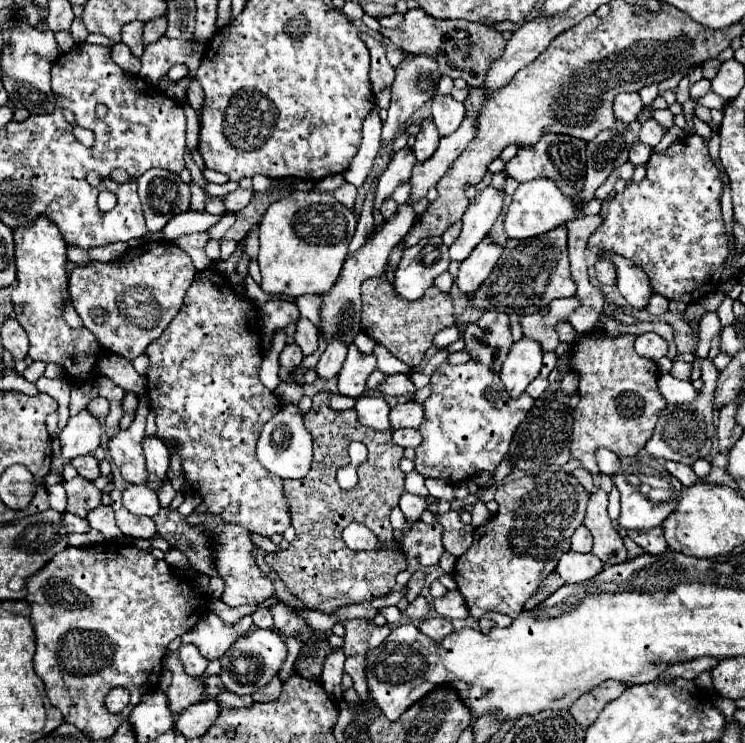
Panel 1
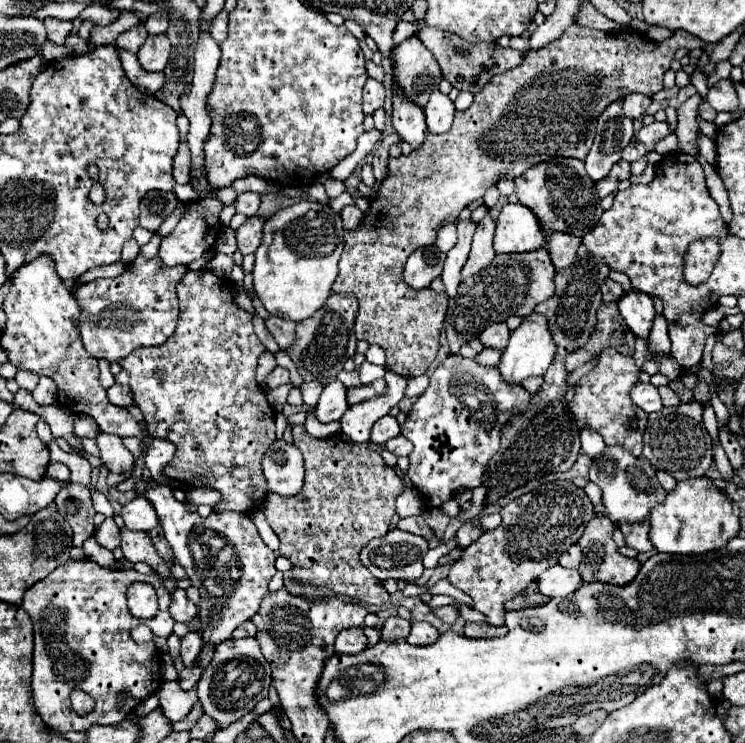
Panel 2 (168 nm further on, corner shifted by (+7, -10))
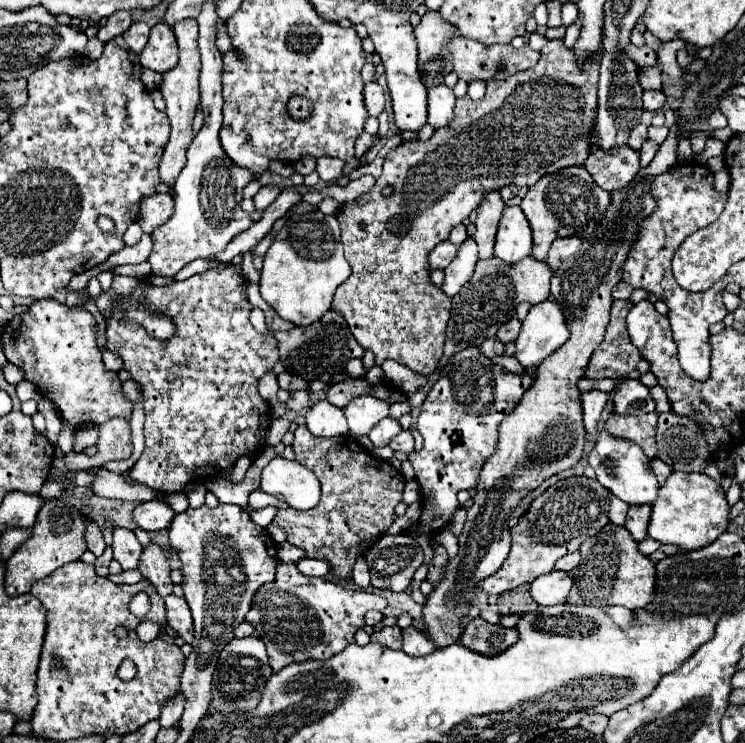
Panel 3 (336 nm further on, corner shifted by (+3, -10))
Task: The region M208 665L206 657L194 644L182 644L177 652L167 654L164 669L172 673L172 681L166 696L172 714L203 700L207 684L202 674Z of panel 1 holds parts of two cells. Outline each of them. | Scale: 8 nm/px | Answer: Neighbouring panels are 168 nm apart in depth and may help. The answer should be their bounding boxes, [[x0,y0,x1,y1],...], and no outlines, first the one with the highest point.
[[177,644,209,676],[164,652,207,714]]

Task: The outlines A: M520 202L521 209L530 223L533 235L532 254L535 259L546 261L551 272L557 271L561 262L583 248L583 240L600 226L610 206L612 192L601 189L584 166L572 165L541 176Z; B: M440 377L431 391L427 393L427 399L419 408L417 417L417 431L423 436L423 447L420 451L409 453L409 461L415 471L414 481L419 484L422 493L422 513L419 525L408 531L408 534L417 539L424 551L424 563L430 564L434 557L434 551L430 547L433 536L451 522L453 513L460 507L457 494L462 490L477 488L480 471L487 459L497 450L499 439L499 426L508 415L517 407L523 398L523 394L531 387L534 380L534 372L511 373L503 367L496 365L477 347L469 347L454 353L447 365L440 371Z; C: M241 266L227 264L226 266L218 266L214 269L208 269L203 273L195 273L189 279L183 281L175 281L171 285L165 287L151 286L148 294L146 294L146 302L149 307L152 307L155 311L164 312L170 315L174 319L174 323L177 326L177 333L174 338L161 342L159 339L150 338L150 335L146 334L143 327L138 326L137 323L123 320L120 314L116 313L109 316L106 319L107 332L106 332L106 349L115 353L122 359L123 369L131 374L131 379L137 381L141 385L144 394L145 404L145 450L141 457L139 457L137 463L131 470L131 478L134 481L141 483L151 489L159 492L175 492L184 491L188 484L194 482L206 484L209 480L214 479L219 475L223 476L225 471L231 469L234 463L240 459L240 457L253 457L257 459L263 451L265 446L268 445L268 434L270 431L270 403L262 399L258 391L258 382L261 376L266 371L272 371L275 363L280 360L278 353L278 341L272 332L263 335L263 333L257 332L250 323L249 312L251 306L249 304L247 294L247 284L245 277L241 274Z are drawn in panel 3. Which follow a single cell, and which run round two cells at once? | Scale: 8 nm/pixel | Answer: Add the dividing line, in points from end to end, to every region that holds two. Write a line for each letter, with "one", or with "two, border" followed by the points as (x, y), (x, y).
A: two, border (583, 239), (579, 236), (558, 236), (549, 245), (545, 256), (546, 260)
B: one
C: one

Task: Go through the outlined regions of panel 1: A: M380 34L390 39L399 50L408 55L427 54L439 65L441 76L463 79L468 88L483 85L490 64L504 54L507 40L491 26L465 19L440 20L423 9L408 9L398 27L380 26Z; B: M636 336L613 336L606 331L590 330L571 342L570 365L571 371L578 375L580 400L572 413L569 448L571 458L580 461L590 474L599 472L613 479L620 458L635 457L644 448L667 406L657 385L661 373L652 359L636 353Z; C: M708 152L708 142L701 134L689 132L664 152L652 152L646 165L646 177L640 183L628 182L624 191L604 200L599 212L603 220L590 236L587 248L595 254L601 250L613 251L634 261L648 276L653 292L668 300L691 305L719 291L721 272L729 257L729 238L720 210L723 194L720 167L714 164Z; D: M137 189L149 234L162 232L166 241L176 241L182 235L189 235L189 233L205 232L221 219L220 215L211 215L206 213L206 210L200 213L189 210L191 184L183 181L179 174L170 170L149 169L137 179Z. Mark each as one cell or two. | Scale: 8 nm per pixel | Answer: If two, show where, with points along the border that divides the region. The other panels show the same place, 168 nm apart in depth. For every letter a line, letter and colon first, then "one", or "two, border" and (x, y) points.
A: one
B: two, border (620, 457), (608, 448), (599, 448), (594, 454), (598, 471)
C: one
D: two, border (189, 210), (176, 214), (161, 229), (162, 231)

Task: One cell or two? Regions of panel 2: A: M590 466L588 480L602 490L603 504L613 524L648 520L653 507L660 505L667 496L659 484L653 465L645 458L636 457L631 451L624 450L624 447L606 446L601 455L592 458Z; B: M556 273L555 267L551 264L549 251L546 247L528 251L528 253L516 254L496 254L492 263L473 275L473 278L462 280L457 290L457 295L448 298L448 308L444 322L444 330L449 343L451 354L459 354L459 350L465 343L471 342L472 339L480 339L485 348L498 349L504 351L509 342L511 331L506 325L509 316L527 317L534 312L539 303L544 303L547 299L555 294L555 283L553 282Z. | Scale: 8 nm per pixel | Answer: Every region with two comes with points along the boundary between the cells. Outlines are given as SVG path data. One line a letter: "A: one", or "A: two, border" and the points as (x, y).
A: one
B: two, border (505, 322), (501, 321), (490, 324), (479, 337)

